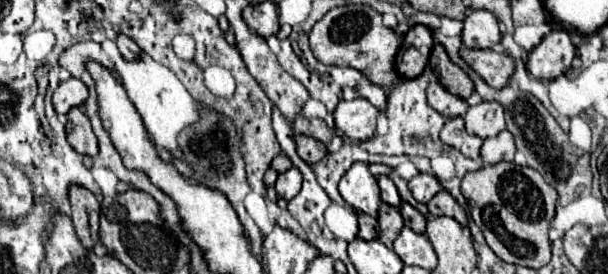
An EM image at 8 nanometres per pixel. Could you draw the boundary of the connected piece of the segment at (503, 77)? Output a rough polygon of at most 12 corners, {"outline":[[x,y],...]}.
{"outline":[[470,49],[460,55],[494,89],[516,69],[510,55]]}

